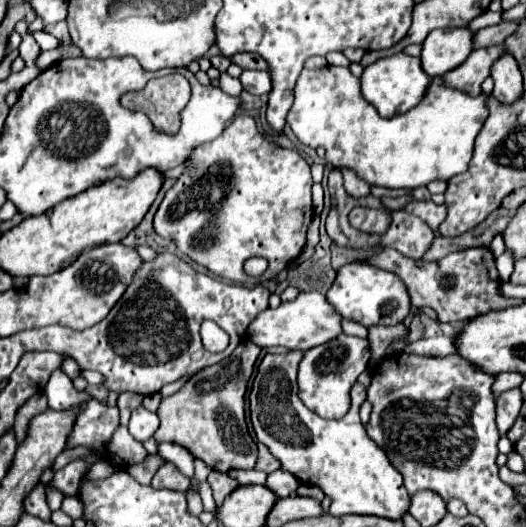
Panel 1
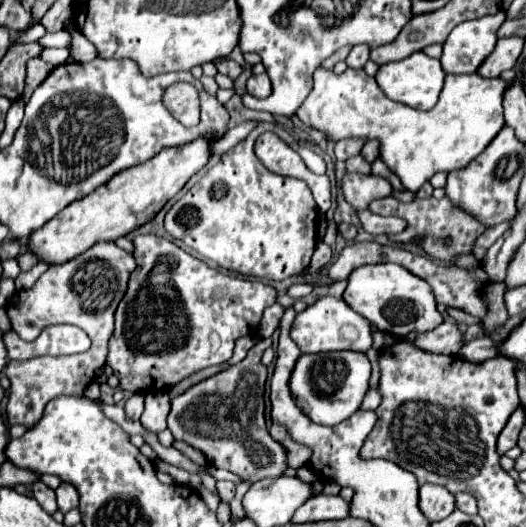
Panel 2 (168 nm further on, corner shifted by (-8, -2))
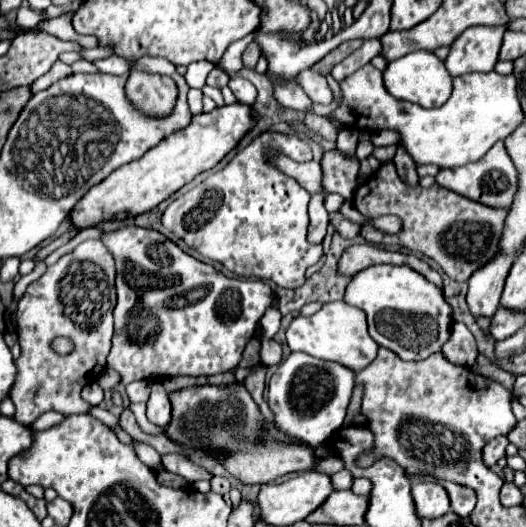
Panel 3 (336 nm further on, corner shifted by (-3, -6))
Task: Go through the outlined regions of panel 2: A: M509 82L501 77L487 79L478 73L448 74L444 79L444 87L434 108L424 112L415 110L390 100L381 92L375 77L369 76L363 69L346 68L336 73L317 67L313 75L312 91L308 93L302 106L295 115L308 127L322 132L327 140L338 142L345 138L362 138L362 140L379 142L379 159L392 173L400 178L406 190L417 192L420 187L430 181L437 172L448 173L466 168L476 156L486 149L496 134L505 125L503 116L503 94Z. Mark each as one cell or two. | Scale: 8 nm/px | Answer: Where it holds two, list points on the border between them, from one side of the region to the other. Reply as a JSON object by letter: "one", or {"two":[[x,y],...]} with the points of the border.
{"A":"one"}

